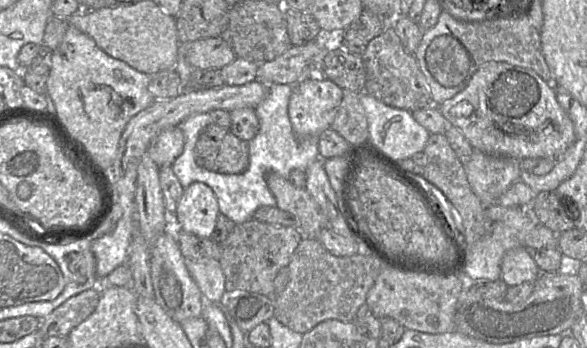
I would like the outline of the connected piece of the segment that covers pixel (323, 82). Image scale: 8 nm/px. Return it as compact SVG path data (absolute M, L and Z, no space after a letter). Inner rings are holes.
M316 73L296 83L288 104L288 116L297 137L320 135L331 125L344 91Z

